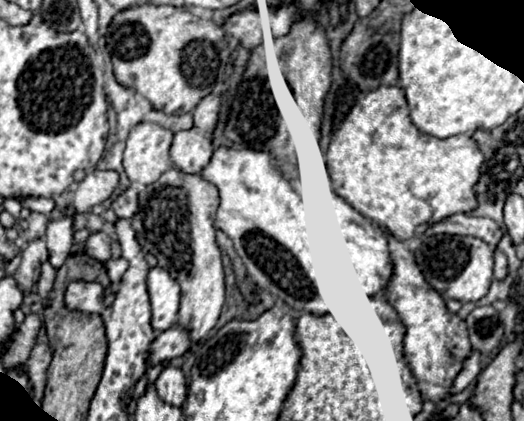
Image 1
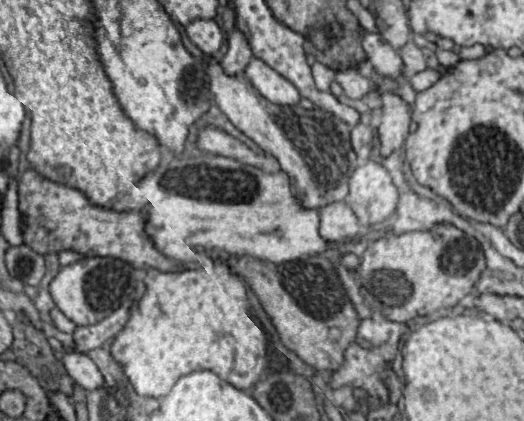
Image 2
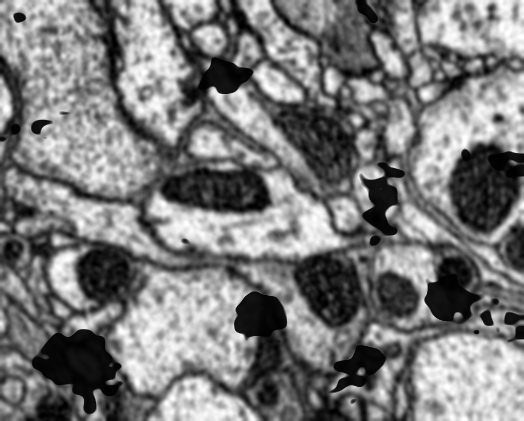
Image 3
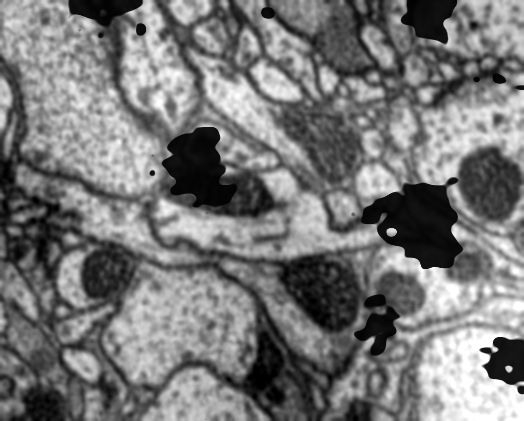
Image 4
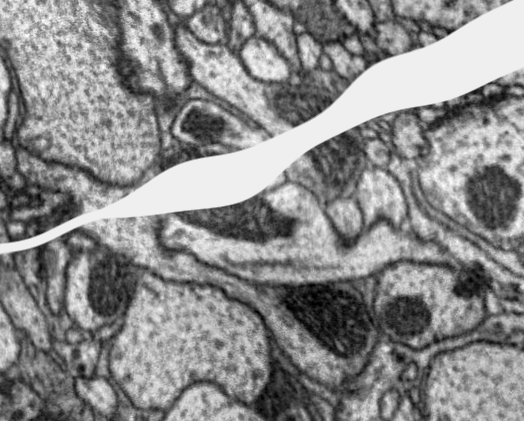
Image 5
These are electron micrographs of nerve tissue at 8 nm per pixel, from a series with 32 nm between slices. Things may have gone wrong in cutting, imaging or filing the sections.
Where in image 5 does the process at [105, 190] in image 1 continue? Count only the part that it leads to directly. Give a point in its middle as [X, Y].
[408, 138]

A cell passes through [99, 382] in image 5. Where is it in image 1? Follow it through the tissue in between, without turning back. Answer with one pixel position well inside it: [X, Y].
[516, 218]

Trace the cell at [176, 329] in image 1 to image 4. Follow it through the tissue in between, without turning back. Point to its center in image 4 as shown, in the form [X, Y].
[249, 48]

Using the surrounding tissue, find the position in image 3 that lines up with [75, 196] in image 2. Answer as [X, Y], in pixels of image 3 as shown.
[59, 188]

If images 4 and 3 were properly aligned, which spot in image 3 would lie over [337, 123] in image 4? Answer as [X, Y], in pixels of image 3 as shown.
[334, 124]

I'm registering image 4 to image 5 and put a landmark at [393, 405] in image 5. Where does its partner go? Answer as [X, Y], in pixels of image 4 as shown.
[381, 383]

